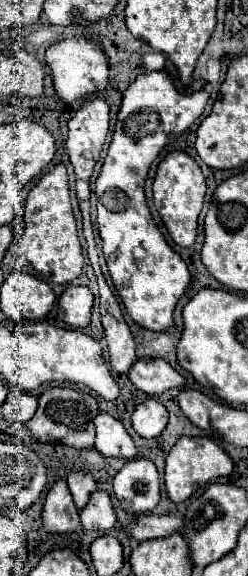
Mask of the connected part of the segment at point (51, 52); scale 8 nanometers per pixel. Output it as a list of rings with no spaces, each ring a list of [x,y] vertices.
[[[64,39],[54,43],[46,49],[46,63],[52,71],[52,83],[56,95],[70,105],[72,101],[92,95],[94,91],[102,91],[108,83],[108,63],[102,47],[96,41],[84,41],[84,39]]]

